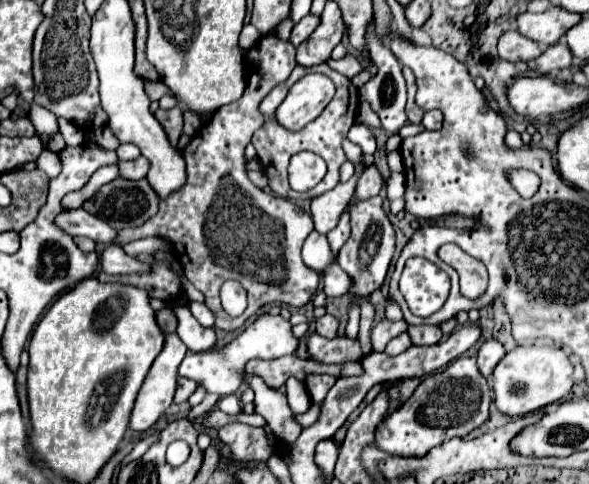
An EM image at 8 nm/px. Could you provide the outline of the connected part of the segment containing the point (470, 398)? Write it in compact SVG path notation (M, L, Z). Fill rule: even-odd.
M457 357L445 369L427 375L397 411L375 431L375 447L387 455L423 457L429 449L451 437L465 437L489 415L489 385L479 373L473 357Z

